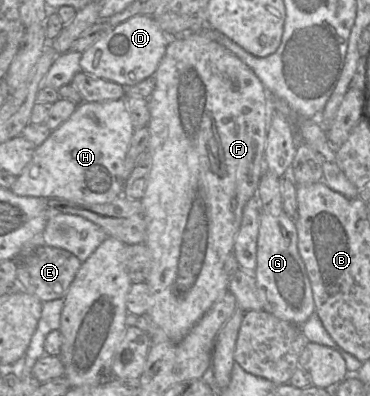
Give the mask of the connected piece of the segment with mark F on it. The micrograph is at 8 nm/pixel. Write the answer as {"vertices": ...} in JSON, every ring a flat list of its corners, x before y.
{"vertices":[[194,32,176,37,176,39,169,37,166,53,154,73,156,79,155,88,147,98,150,113,150,119,147,124,149,130,147,150,152,157,152,167,145,193,140,199,145,210,147,223,144,243,152,255,152,265,147,280,145,281,149,289,146,316,173,342,181,341,222,294,228,290,229,277,224,271,225,261,228,255,233,253,234,242,241,224,243,209,249,199,257,193,261,175,265,170,264,153,267,130,271,115,274,112,274,96,269,96,261,80,234,53,204,33]]}

